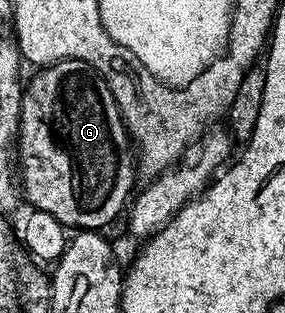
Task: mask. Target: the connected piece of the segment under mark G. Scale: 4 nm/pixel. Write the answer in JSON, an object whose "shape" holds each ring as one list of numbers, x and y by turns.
{"shape":[[58,60,54,64,48,64,37,69,38,72,31,78,30,84,25,85,22,94,22,109,18,118,18,139,16,141,16,156,20,161,20,192,31,205,31,209,47,211,52,214,67,229,70,230,102,230,105,224,110,224,118,215,123,215,128,201,131,199,132,191,130,187,134,184,136,177,136,152,132,147,132,141,129,132,126,130,126,123,122,121,122,111,118,109,116,98,112,94,110,87,106,85,105,80,83,60]]}

